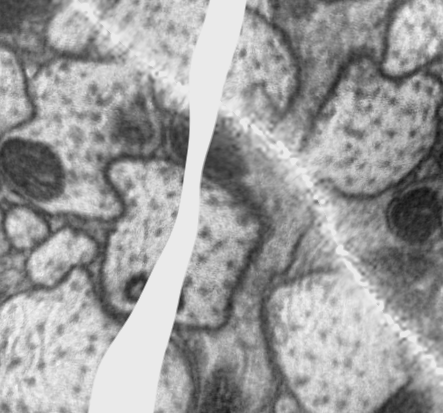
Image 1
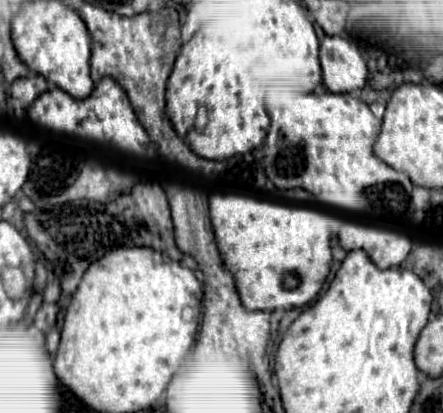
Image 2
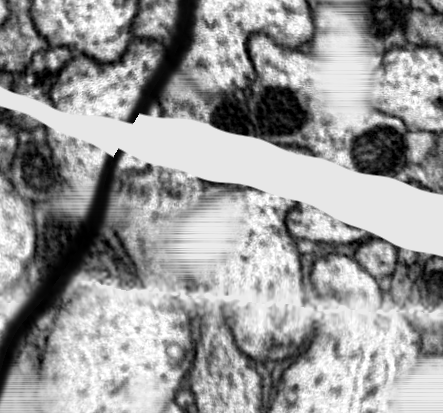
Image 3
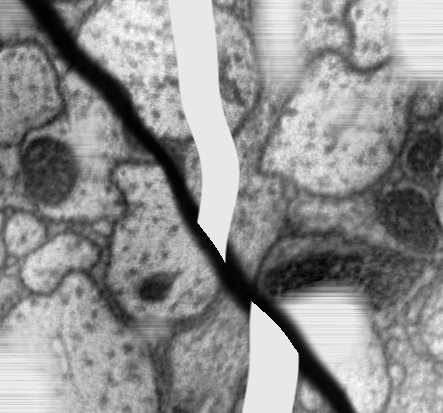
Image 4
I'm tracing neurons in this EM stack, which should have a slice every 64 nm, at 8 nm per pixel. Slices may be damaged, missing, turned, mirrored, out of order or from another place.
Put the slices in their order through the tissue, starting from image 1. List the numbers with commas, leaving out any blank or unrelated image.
1, 2, 4, 3

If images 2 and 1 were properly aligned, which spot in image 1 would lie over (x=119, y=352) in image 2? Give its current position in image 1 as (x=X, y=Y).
(x=343, y=369)

